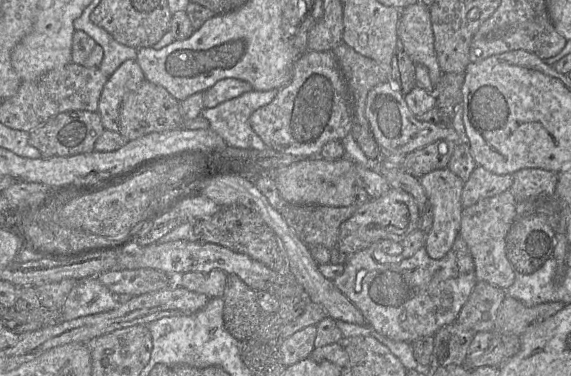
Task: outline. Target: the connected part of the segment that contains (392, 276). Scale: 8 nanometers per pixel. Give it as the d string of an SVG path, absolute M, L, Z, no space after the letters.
M460 234L450 251L438 260L429 257L425 246L399 263L380 263L374 257L375 251L403 255L403 250L399 242L377 241L349 256L344 272L333 283L359 308L366 323L379 334L393 341L412 343L433 336L441 327L455 322L477 279L473 257Z

